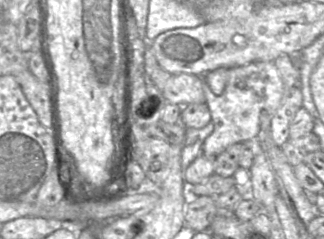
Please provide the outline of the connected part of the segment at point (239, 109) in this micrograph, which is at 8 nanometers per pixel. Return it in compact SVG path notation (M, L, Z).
M274 60L257 61L230 68L221 94L215 94L211 88L204 83L203 85L205 102L214 124L212 133L205 139L201 149L201 154L206 157L217 157L232 144L256 140L260 133L262 112L275 115L284 92L284 82Z

